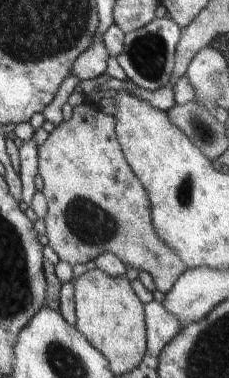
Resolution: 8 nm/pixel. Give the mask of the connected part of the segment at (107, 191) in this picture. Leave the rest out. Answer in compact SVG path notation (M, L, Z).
M90 102L73 107L73 117L67 122L59 124L53 132L49 134L49 138L43 142L42 146L38 146L38 174L43 178L45 187L43 188L43 196L47 200L48 212L45 218L45 235L49 239L48 246L57 254L60 261L64 261L71 267L77 264L86 264L90 260L96 260L101 254L110 253L117 256L126 266L132 266L137 271L148 272L155 281L158 290L164 294L169 293L175 282L188 270L186 265L181 261L179 254L176 254L171 246L168 246L157 234L155 233L152 219L151 219L151 202L146 189L141 185L139 178L135 177L134 171L131 170L129 164L124 158L122 149L120 148L116 131L115 120L113 116L104 114L98 106Z

